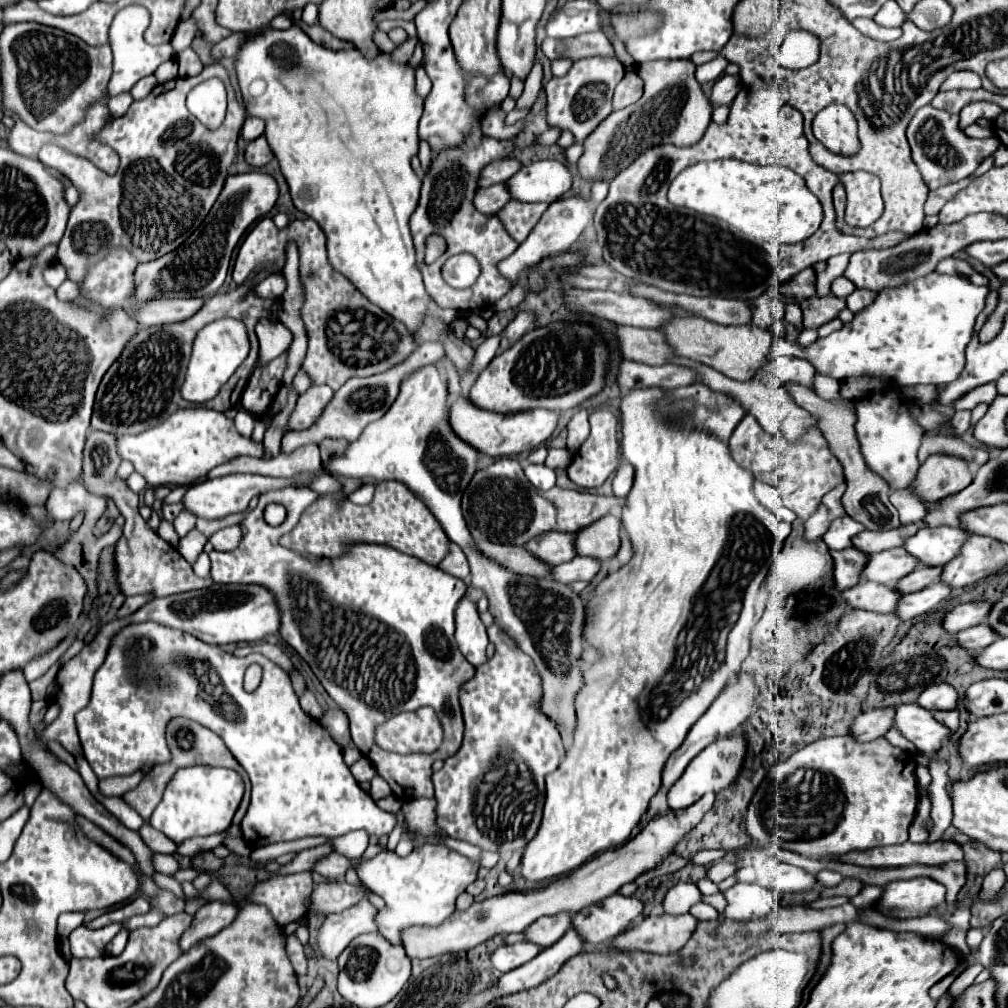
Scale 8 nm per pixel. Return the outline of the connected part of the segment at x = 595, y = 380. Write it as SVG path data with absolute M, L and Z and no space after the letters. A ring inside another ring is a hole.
M553 321L549 325L527 331L517 343L513 343L511 349L497 355L487 365L487 369L479 373L475 385L469 391L469 399L481 409L499 411L499 413L517 413L517 411L527 411L527 409L535 409L535 407L567 411L603 391L605 379L609 373L611 353L613 353L611 345L605 339L605 335L599 329L595 329L591 323Z

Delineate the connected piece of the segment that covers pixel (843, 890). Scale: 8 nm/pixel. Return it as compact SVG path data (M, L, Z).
M845 877L837 887L831 889L823 889L821 897L833 897L833 895L845 895L845 897L855 897L861 889L865 887L865 883L861 879L855 877Z

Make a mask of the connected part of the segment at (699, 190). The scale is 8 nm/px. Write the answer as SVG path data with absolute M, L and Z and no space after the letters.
M737 159L689 165L673 179L667 199L673 205L723 219L741 231L745 241L757 247L763 243L769 243L769 247L801 243L809 239L823 221L823 207L807 189L803 177L785 167L761 167Z

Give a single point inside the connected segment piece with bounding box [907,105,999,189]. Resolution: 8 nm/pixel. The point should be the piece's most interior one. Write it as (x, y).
(943, 153)

